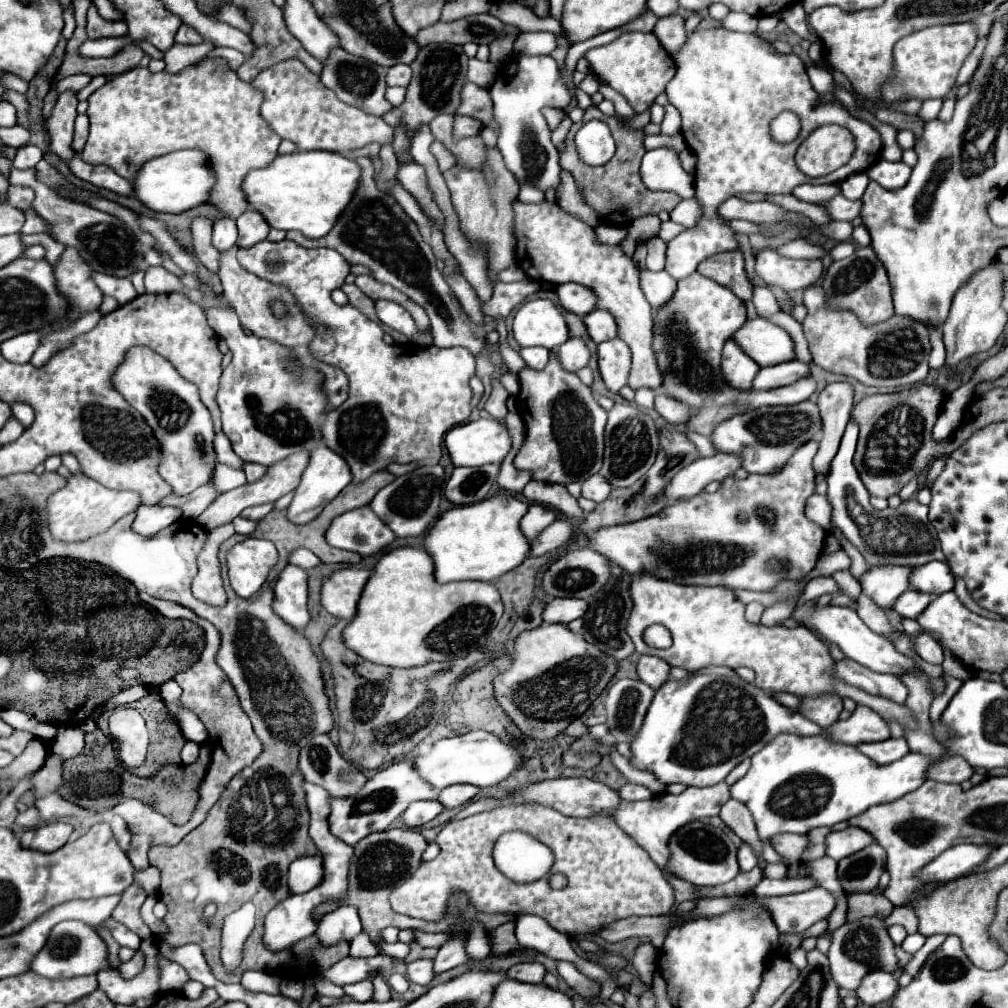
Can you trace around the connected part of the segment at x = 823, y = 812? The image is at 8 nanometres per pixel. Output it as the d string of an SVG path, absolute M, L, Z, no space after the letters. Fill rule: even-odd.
M781 734L751 758L749 772L731 786L731 798L743 802L751 810L757 832L765 844L765 860L788 866L787 861L769 846L773 834L807 834L811 828L833 826L859 816L875 804L897 800L917 790L927 780L925 772L933 762L937 760L923 754L909 754L893 764L881 766L855 746L837 744L825 736Z

